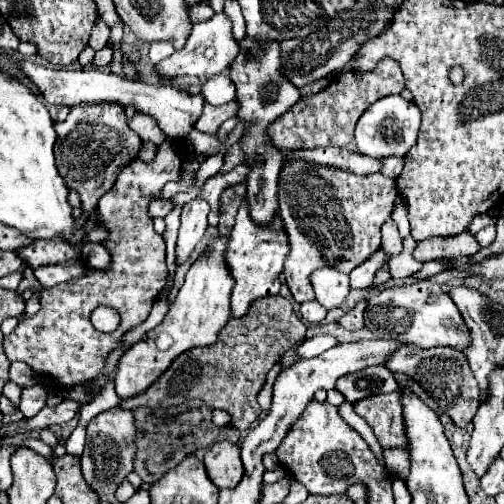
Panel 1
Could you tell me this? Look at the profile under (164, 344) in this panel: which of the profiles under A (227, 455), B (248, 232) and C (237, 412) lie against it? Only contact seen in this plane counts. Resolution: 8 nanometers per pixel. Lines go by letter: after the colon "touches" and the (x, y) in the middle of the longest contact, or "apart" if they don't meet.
A: apart
B: touches (230, 275)
C: touches (174, 359)

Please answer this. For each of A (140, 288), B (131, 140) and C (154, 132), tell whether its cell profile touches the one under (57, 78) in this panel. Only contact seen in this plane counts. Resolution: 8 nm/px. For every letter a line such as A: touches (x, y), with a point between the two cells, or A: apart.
A: touches (173, 140)
B: touches (99, 102)
C: touches (155, 120)

